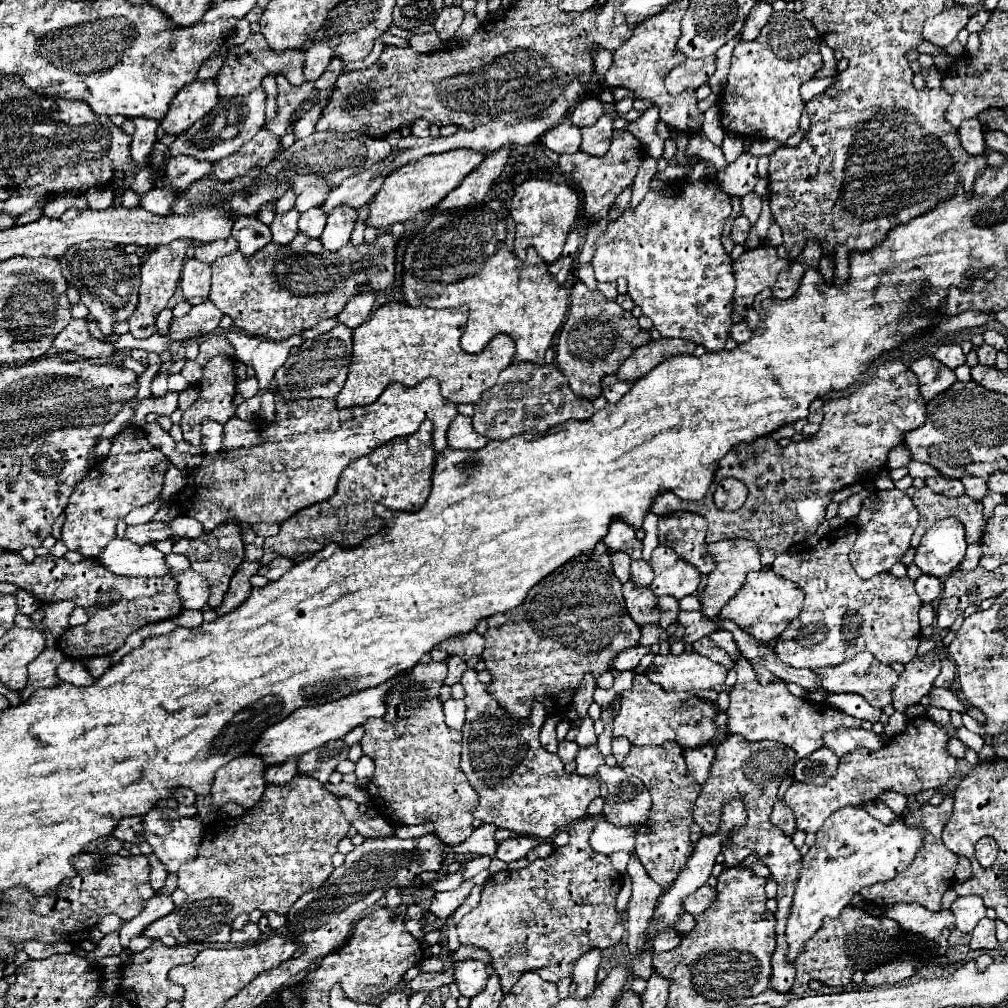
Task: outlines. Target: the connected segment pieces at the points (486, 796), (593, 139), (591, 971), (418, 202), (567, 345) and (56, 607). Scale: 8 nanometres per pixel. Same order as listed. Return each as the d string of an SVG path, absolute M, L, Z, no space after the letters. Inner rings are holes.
M465 670L461 684L467 704L467 720L461 732L461 768L479 794L479 806L473 816L497 828L539 838L567 830L575 820L583 818L589 802L599 796L599 784L595 778L581 778L579 774L567 776L557 754L549 754L539 744L539 730L547 718L545 708L535 706L529 722L513 722L513 718L501 714L497 702L487 696L485 684L477 680L475 670Z
M603 114L595 126L581 130L583 142L581 150L591 154L591 156L603 156L609 150L609 138L613 132L613 118L609 114Z
M595 948L595 950L587 950L579 956L579 960L575 960L573 964L573 976L571 980L577 984L577 990L573 992L575 998L585 998L593 992L593 986L595 986L595 974L597 974L597 968L601 964L601 950Z
M453 150L453 152L445 152L445 154L429 154L417 162L401 166L399 170L393 170L391 174L387 174L383 178L381 190L367 204L369 216L365 218L365 226L371 226L377 232L387 234L387 232L391 232L393 224L409 222L417 214L429 212L453 188L457 188L461 184L465 174L469 174L469 170L477 168L477 164L481 162L483 156L485 154L477 154L473 150Z
M577 282L571 292L569 312L557 338L557 366L575 394L597 398L601 396L603 378L615 374L623 358L649 340L649 330L643 330L631 312L625 312L617 302L609 302L599 290L587 292L587 286Z
M55 602L55 604L43 604L41 606L45 616L41 624L55 636L59 638L67 628L69 628L69 614L75 608L71 602Z

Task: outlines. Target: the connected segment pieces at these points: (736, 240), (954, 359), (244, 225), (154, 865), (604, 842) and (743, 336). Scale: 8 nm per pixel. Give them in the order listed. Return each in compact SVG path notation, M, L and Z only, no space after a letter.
M739 214L735 218L735 222L733 222L733 228L731 228L731 240L733 240L733 244L743 244L747 240L747 236L749 236L749 230L751 230L749 220L743 214Z
M945 344L933 356L939 358L941 364L945 364L951 370L955 370L955 368L959 368L959 366L965 364L965 354L963 354L963 350L961 350L959 344Z
M237 218L237 222L231 228L231 236L239 242L239 250L245 256L255 254L271 242L269 228L257 218Z
M149 854L147 858L149 858L149 866L151 866L151 876L149 876L149 880L151 880L151 888L153 888L155 892L159 892L159 890L163 888L163 884L165 884L167 870L163 870L165 866L161 864L161 860L159 860L155 854Z
M599 820L595 828L595 852L601 854L613 854L613 852L633 852L635 850L635 838L637 832L633 826L619 828L609 824L607 820Z
M739 322L739 324L735 324L735 326L731 328L731 338L733 338L735 342L739 342L739 344L745 342L747 338L751 338L751 334L753 334L753 332L747 328L745 322Z

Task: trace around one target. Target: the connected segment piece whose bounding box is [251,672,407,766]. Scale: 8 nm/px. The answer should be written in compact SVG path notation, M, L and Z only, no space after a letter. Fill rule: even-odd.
M407 672L397 674L389 682L359 690L355 694L343 696L339 700L333 700L333 702L327 702L321 706L303 706L303 708L295 710L293 714L289 714L289 718L285 718L285 722L279 722L277 726L269 726L269 730L265 730L265 734L261 734L261 738L257 740L257 746L253 746L251 752L261 754L265 758L265 764L271 766L271 764L285 762L289 756L301 756L313 748L319 748L321 744L325 744L329 740L343 738L351 728L363 724L367 718L383 716L387 712L385 698L391 692L391 682L401 682L405 676L407 676Z

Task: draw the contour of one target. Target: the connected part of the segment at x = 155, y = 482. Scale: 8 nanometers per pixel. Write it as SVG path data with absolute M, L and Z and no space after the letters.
M127 426L117 432L111 440L111 452L105 460L97 462L87 478L83 478L69 498L65 508L65 524L61 528L61 540L73 552L79 552L83 558L97 558L101 550L115 536L115 524L123 520L133 508L145 506L157 500L163 478L167 472L167 456L159 450L152 452L152 445L143 436L133 432L143 432L137 426Z

